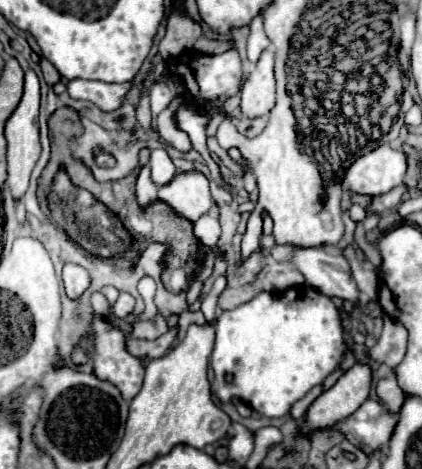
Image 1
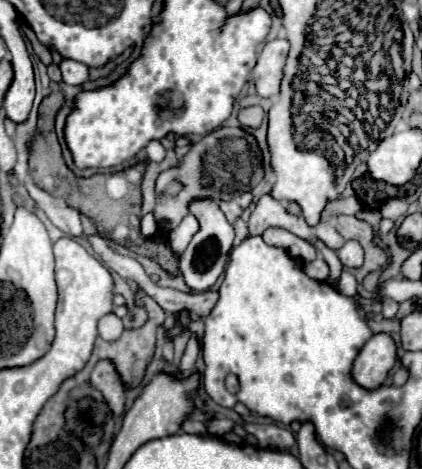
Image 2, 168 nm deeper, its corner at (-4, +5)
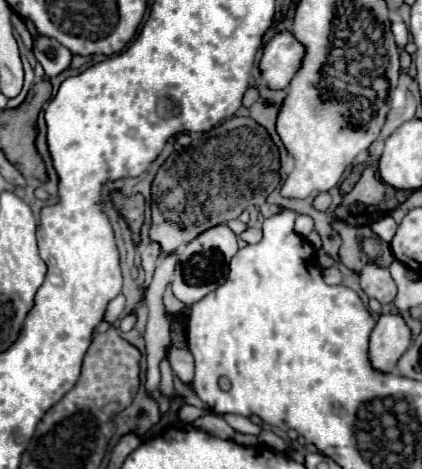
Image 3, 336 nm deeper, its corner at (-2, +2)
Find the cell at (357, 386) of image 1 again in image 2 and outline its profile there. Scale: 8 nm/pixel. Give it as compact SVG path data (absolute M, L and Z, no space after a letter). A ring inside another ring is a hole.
M388 334L372 336L354 360L352 380L364 390L376 390L384 384L396 362L396 346Z

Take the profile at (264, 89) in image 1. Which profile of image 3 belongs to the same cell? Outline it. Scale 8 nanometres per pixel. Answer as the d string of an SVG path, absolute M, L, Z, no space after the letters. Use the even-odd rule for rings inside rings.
M290 31L276 33L264 47L260 61L260 71L266 85L270 89L286 89L298 71L298 65L302 65L304 53L304 45Z

